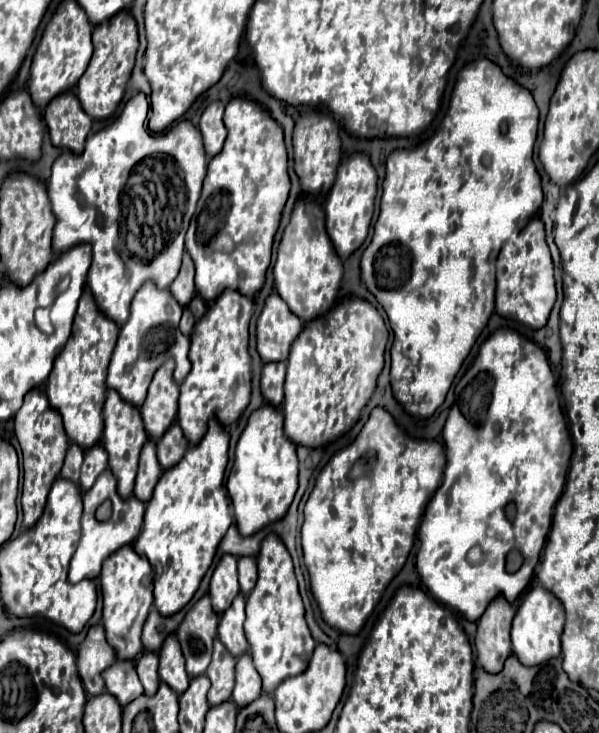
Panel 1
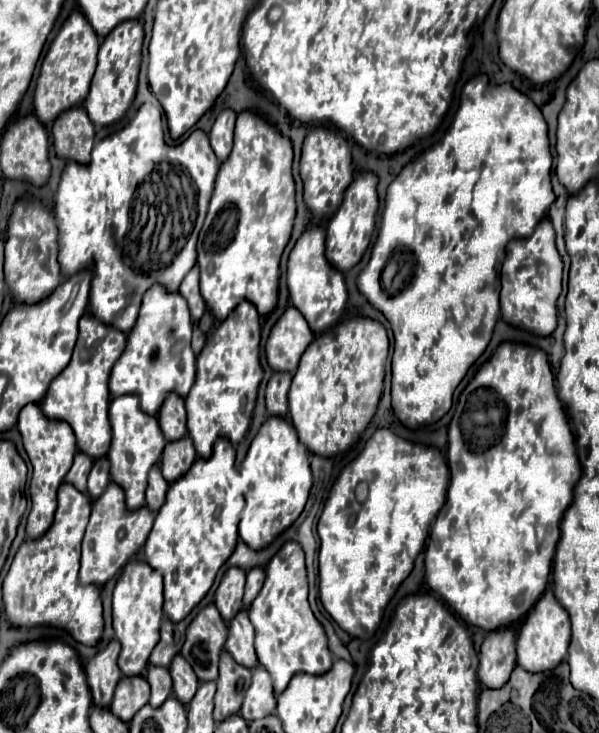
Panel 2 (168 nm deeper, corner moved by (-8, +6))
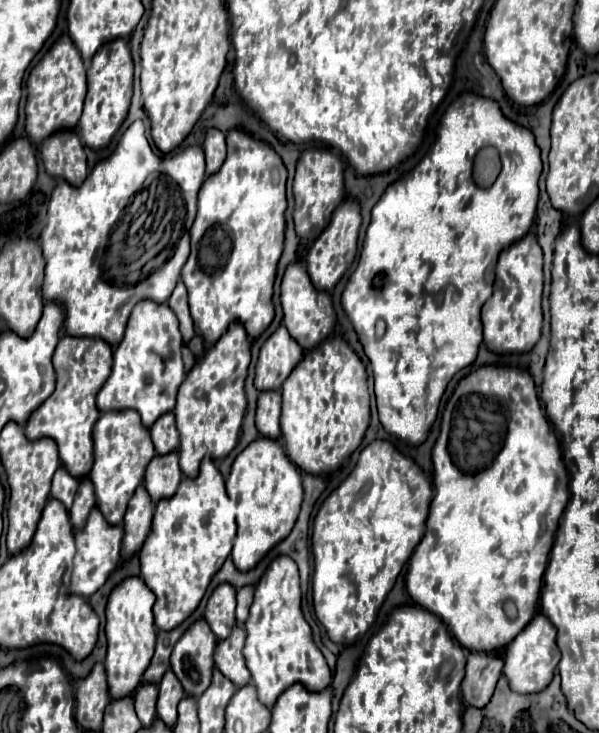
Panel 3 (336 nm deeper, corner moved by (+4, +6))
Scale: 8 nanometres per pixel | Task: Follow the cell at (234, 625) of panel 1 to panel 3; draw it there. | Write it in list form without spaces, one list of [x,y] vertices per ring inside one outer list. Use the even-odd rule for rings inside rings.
[[[234,626],[232,634],[226,640],[220,640],[218,646],[216,646],[216,652],[214,652],[216,668],[228,680],[232,680],[238,688],[246,686],[250,682],[246,660],[242,656],[244,640],[246,640],[246,630],[240,628],[240,626]]]

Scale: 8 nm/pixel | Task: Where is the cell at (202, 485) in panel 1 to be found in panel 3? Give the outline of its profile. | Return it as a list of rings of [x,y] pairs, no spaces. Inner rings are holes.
[[[204,458],[198,478],[182,478],[176,494],[156,504],[152,532],[140,550],[142,580],[156,594],[154,624],[158,626],[158,630],[166,630],[166,632],[174,630],[198,608],[212,576],[216,574],[216,570],[220,570],[224,560],[230,556],[234,538],[236,538],[236,506],[234,502],[230,502],[226,494],[224,478],[218,472],[214,460]]]

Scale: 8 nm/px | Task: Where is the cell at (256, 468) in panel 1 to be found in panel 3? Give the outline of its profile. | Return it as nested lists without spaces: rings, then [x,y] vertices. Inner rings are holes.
[[[258,438],[236,456],[226,480],[226,492],[236,500],[238,534],[232,548],[232,560],[240,570],[252,570],[252,566],[256,566],[270,548],[282,542],[296,524],[302,504],[300,472],[288,460],[278,440]]]

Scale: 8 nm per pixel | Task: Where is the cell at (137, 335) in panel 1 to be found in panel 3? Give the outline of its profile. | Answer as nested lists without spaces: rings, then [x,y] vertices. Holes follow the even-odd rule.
[[[142,300],[134,306],[124,340],[114,350],[112,374],[98,392],[98,410],[136,410],[146,428],[176,406],[176,390],[184,382],[182,366],[182,336],[178,330],[178,318],[168,304],[156,304]]]

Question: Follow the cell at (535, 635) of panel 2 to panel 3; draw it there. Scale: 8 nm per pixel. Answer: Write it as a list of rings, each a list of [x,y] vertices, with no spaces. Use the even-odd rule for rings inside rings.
[[[536,614],[534,620],[506,646],[504,656],[504,676],[508,678],[512,690],[518,694],[536,694],[552,682],[554,670],[560,662],[560,650],[556,646],[556,628],[544,614]]]

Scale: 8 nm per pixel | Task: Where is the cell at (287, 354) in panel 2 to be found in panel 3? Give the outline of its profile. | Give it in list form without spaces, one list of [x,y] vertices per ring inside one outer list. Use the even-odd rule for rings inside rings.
[[[280,326],[262,346],[260,358],[256,364],[254,386],[260,392],[280,390],[282,382],[290,376],[296,364],[302,360],[302,348],[290,338],[288,330]]]

